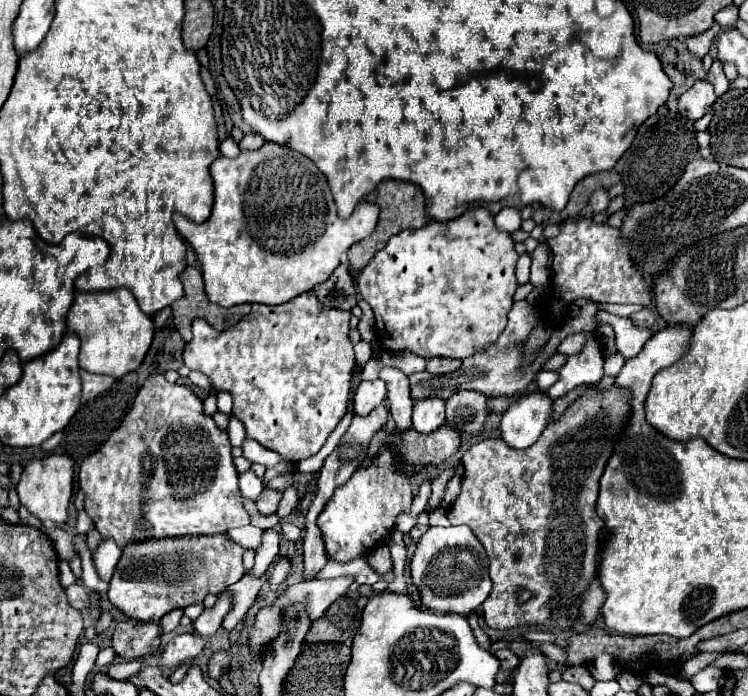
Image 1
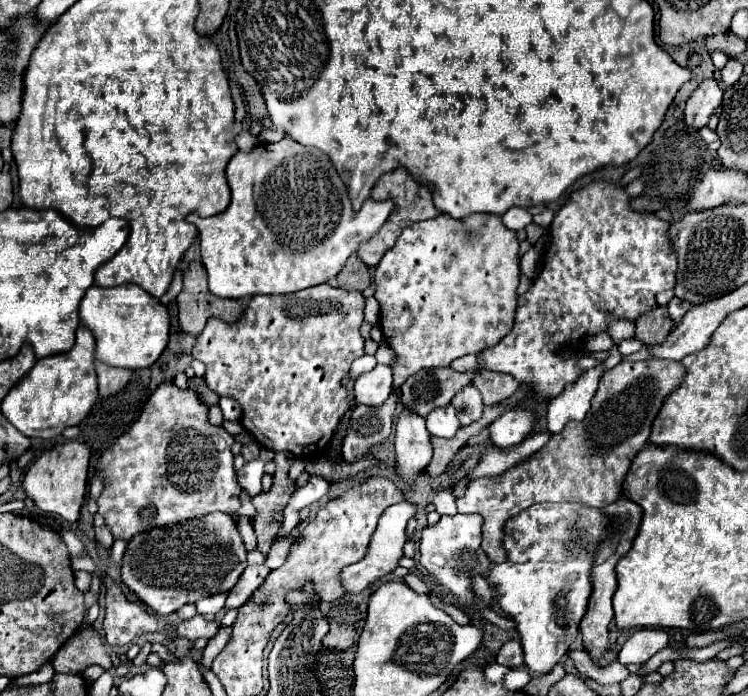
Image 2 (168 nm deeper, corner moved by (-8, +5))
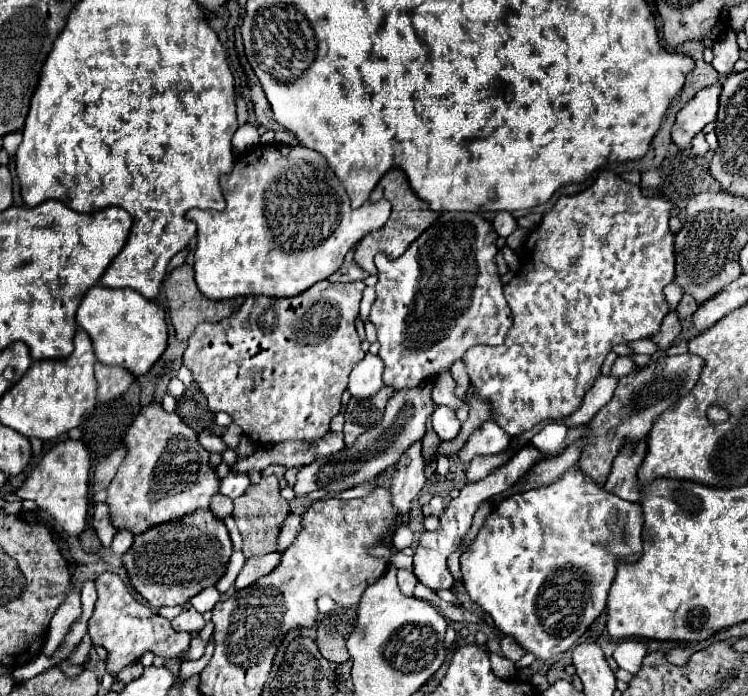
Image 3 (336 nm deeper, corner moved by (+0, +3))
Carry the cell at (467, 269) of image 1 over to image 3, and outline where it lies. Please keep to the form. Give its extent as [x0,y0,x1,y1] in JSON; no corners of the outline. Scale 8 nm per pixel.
[369,213,511,391]

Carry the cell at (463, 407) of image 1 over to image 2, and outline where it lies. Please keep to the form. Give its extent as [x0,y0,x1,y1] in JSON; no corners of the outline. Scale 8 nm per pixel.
[453,385,483,425]

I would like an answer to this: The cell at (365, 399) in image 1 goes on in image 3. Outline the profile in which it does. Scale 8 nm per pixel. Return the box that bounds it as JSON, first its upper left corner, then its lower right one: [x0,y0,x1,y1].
[349,353,383,399]

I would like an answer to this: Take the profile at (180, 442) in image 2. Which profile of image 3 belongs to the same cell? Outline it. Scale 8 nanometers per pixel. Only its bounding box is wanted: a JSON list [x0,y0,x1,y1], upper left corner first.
[107,403,221,535]

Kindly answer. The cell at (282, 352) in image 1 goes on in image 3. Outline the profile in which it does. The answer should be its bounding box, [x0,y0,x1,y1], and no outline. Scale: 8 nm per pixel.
[183,281,365,447]

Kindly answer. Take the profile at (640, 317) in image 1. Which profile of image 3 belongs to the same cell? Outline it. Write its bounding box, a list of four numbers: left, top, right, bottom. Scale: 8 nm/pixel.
[677,295,697,319]

